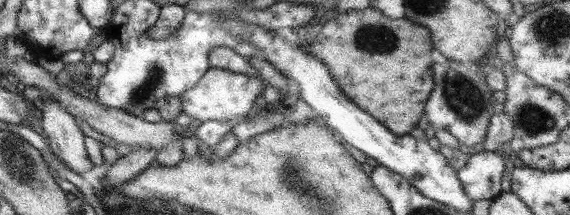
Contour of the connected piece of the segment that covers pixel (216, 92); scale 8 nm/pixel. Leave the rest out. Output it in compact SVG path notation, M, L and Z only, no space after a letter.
M209 67L199 84L186 91L179 99L182 112L195 120L229 122L235 117L248 119L253 114L252 109L255 108L255 100L267 86L266 82L257 79L257 77L251 79L251 77L245 77L241 73L231 73L227 70Z

